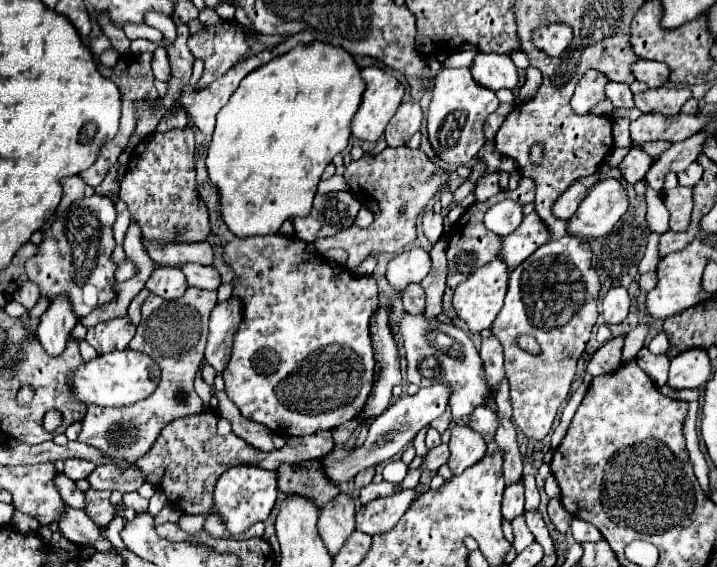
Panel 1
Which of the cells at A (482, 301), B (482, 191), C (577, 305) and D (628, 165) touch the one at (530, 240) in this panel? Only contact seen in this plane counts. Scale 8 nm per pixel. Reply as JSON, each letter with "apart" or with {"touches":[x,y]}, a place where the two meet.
{"A":{"touches":[505,264]},"B":"apart","C":{"touches":[528,256]},"D":"apart"}

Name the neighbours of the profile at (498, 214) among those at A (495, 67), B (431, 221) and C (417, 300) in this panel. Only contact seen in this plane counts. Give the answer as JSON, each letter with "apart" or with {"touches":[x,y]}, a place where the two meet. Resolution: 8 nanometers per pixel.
{"A":"apart","B":"apart","C":"apart"}

